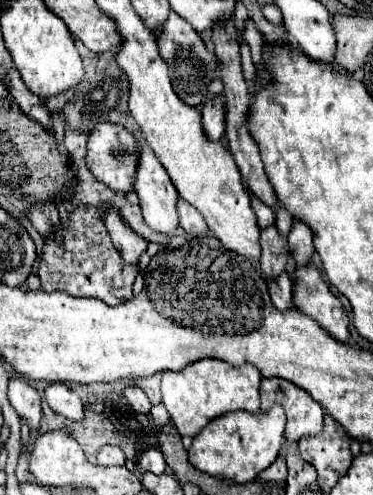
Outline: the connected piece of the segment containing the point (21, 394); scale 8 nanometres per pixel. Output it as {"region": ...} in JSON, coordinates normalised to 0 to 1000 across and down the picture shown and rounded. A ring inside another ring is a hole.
{"region":[[[35,762],[24,770],[24,810],[29,818],[46,826],[51,842],[72,855],[72,863],[99,875],[105,871],[105,855],[115,842],[110,830],[110,802],[105,794],[78,778],[72,766],[46,766]]]}

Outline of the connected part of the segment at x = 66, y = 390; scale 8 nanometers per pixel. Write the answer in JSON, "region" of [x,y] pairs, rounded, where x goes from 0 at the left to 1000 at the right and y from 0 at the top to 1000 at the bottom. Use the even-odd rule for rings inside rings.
{"region":[[[131,774],[131,782],[121,786],[121,806],[147,834],[164,834],[201,851],[223,842],[223,818],[212,798],[174,774]]]}

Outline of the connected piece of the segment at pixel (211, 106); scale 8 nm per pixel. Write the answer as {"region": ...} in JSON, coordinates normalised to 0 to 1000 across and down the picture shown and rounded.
{"region":[[[598,192],[571,196],[539,220],[539,253],[555,285],[587,285],[603,273],[603,200]]]}

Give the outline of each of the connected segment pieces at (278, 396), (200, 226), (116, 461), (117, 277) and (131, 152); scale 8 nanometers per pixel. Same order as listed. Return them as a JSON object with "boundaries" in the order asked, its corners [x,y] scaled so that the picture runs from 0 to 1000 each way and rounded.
{"boundaries":[[[[748,762],[700,770],[700,830],[721,830],[732,814],[748,814],[769,834],[769,891],[845,883],[866,867],[866,822],[780,770]]],[[[480,402],[480,438],[485,438],[485,459],[507,471],[507,475],[555,475],[555,451],[544,442],[544,434],[501,406]]],[[[276,899],[260,915],[260,939],[335,939],[335,915],[308,899]]],[[[206,418],[185,434],[185,455],[169,455],[169,495],[147,487],[121,487],[115,519],[105,531],[105,564],[115,588],[169,588],[190,600],[249,600],[287,616],[319,616],[351,604],[357,564],[373,552],[373,535],[340,539],[319,511],[308,507],[276,438],[255,418]]],[[[271,248],[265,257],[255,257],[244,265],[233,293],[239,293],[233,297],[239,301],[239,309],[233,309],[233,337],[255,354],[255,362],[282,370],[308,390],[330,390],[335,394],[335,390],[357,386],[362,349],[367,349],[367,333],[373,333],[373,305],[378,305],[362,273],[346,269],[324,253]]]]}

